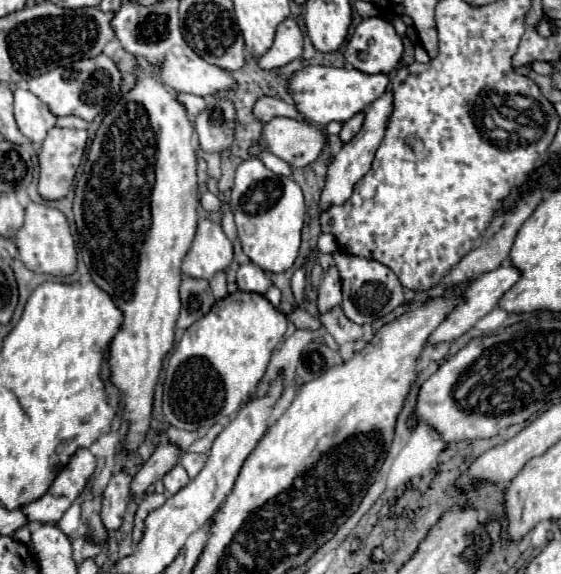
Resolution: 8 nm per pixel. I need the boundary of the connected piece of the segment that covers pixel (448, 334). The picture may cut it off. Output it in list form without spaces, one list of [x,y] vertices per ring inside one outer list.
[[[507,256],[497,269],[483,273],[481,277],[477,277],[473,283],[469,283],[469,287],[463,291],[463,299],[465,303],[461,303],[459,307],[455,307],[455,311],[451,311],[447,315],[447,319],[435,329],[435,333],[429,337],[429,345],[437,345],[441,341],[455,341],[457,337],[461,337],[463,333],[467,333],[481,317],[485,317],[489,311],[493,311],[499,305],[499,299],[519,281],[521,271],[517,267],[513,267],[511,259]]]

